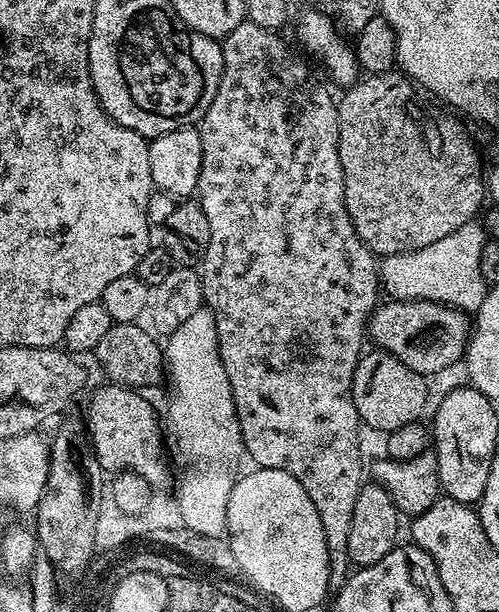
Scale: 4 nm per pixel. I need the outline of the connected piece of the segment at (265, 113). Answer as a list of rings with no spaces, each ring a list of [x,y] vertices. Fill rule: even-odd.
[[[249,19],[220,41],[223,54],[223,74],[219,90],[205,115],[199,121],[203,142],[203,166],[199,170],[199,182],[195,199],[211,226],[211,242],[207,242],[205,256],[199,265],[204,303],[215,318],[215,330],[219,342],[219,358],[227,374],[227,382],[233,391],[235,410],[241,427],[241,443],[247,456],[258,468],[283,470],[307,490],[307,498],[315,502],[319,510],[319,522],[323,522],[323,538],[327,538],[329,551],[329,586],[336,590],[345,585],[351,575],[351,561],[347,550],[347,538],[351,538],[351,518],[355,514],[355,498],[363,483],[361,477],[361,416],[353,397],[353,379],[357,363],[361,361],[367,344],[367,329],[370,316],[379,305],[379,260],[378,257],[355,234],[355,226],[347,214],[345,205],[345,179],[343,166],[339,162],[339,118],[338,101],[317,84],[313,72],[280,40],[271,28],[255,26]]]

